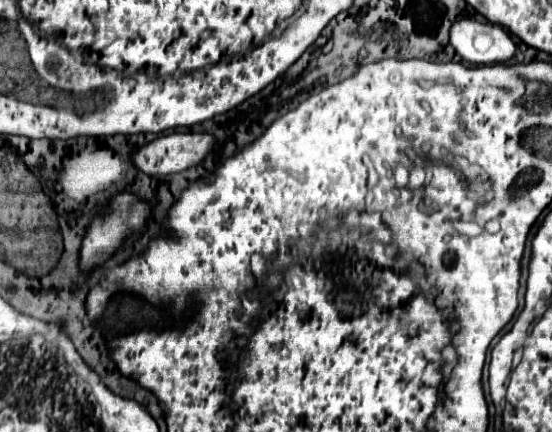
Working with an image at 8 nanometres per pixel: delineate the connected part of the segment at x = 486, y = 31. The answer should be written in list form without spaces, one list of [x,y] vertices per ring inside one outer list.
[[[476,20],[454,22],[450,44],[472,64],[502,64],[516,54],[516,48],[502,26]]]

